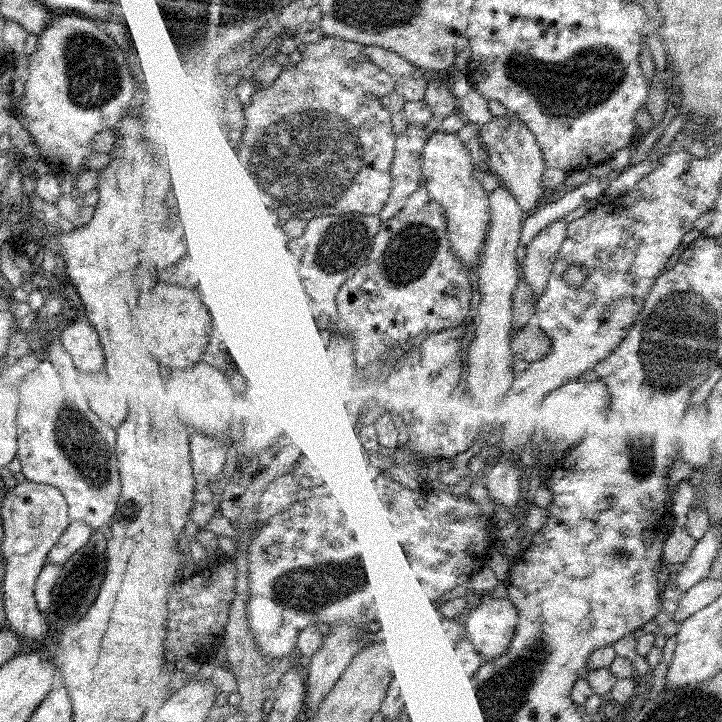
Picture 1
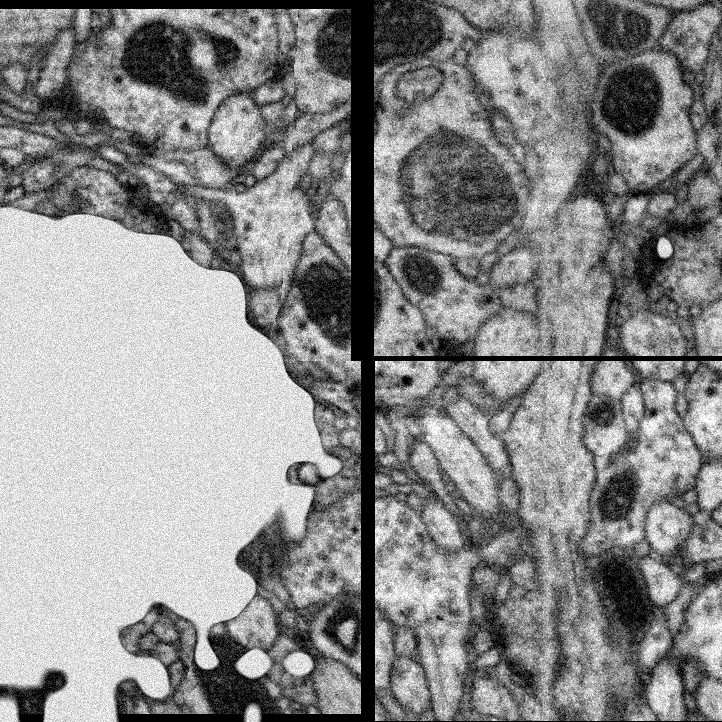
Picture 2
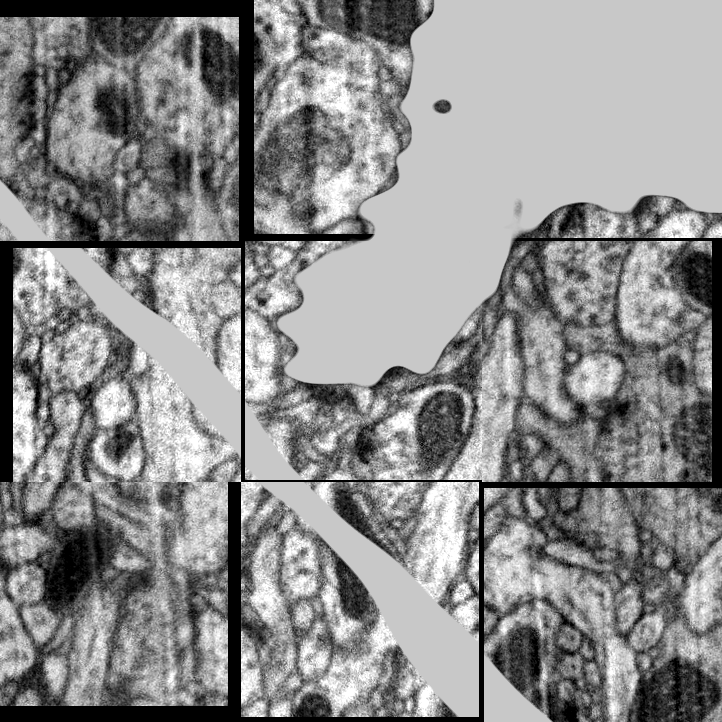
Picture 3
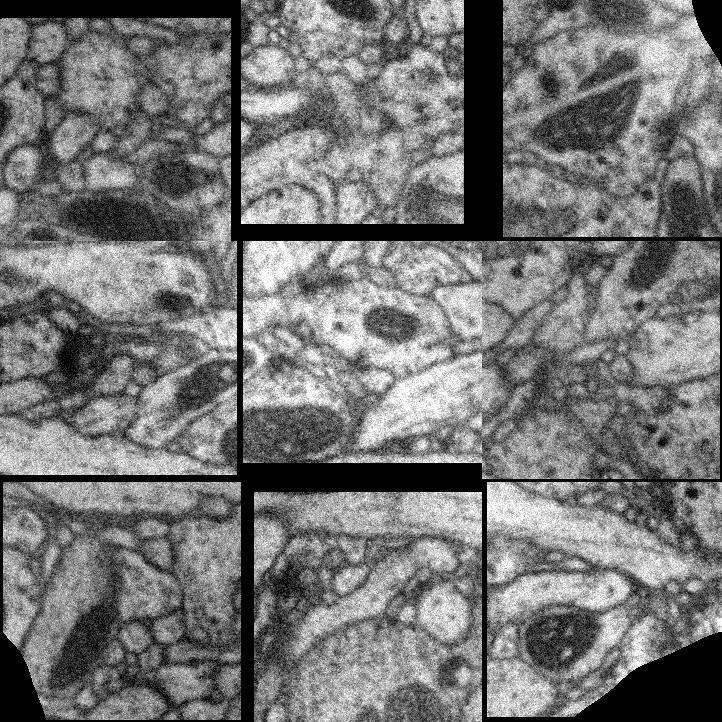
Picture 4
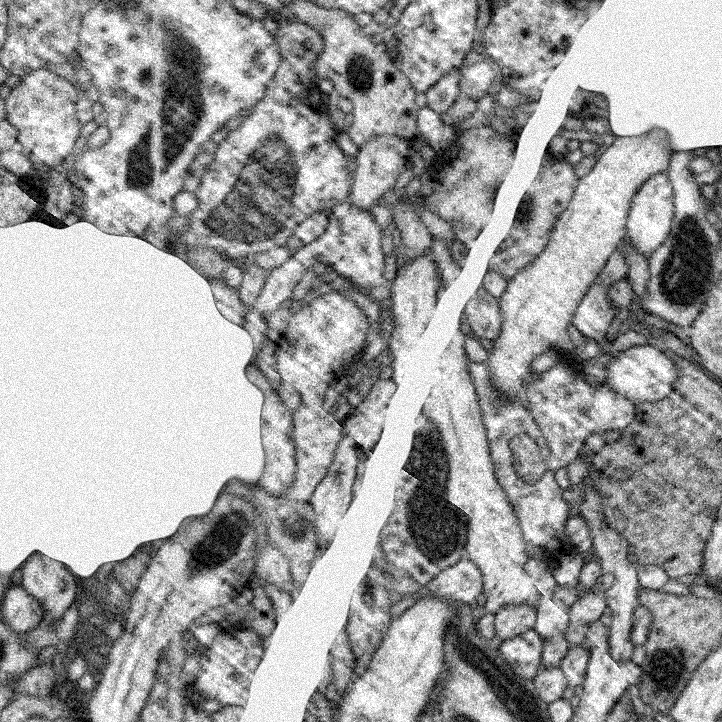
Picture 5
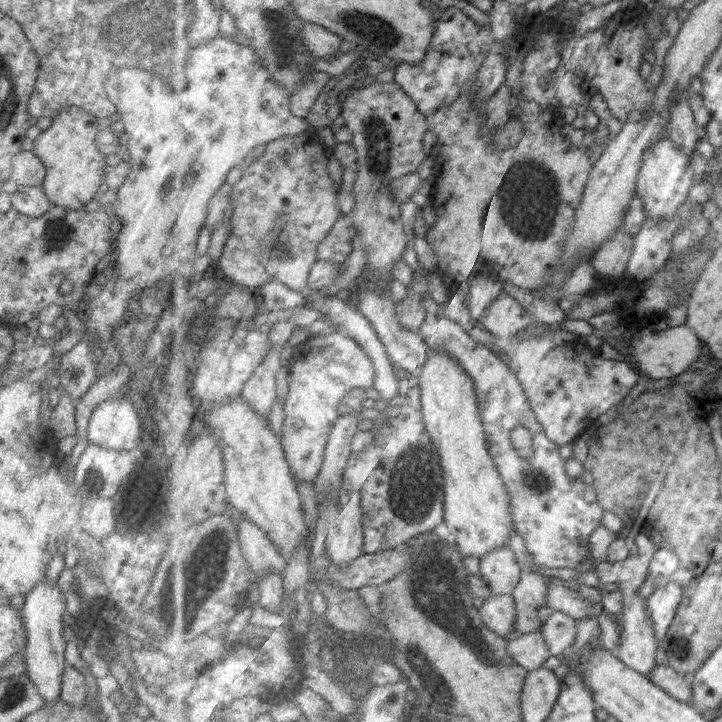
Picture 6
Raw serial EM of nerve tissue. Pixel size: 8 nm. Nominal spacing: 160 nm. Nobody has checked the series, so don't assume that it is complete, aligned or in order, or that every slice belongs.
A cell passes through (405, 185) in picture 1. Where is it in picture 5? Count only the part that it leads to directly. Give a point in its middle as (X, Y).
(353, 247)

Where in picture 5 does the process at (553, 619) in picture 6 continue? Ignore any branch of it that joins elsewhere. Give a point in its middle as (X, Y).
(576, 666)

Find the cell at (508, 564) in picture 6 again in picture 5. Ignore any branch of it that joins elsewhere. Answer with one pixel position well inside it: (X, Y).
(511, 622)

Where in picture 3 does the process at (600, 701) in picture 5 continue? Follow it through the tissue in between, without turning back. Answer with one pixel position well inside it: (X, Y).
(629, 604)

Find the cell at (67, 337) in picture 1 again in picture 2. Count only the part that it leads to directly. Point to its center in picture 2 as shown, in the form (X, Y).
(613, 377)

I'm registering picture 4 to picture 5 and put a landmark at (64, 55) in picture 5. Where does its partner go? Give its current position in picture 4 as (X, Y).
(555, 12)

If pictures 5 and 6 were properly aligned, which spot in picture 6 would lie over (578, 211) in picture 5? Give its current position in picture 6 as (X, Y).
(589, 202)

